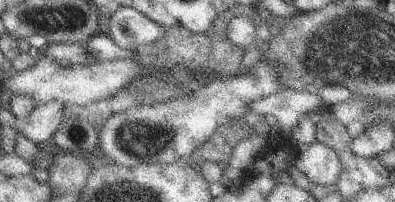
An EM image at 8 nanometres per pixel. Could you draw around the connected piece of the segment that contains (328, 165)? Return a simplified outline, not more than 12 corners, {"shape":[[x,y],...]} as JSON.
{"shape":[[297,145],[294,167],[321,186],[343,170],[334,147]]}

